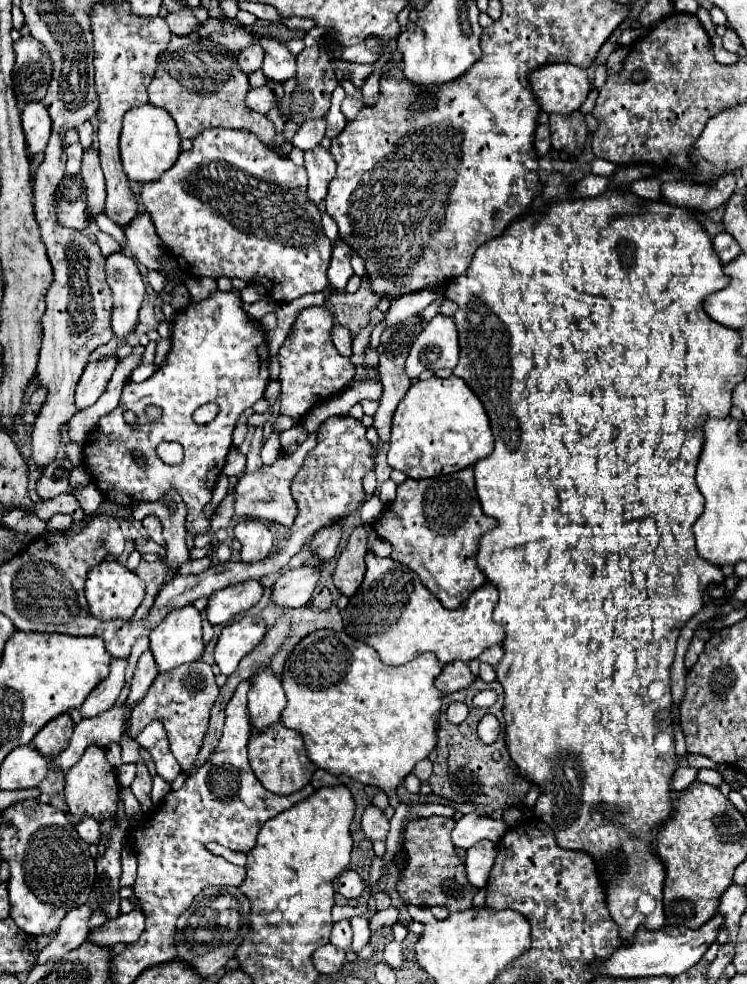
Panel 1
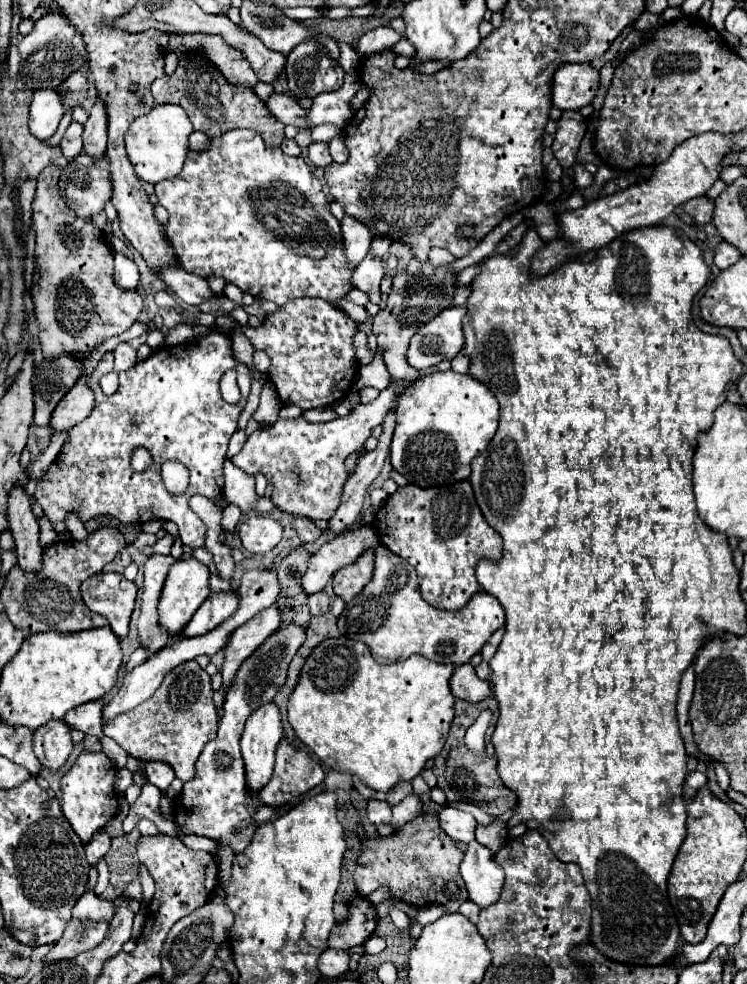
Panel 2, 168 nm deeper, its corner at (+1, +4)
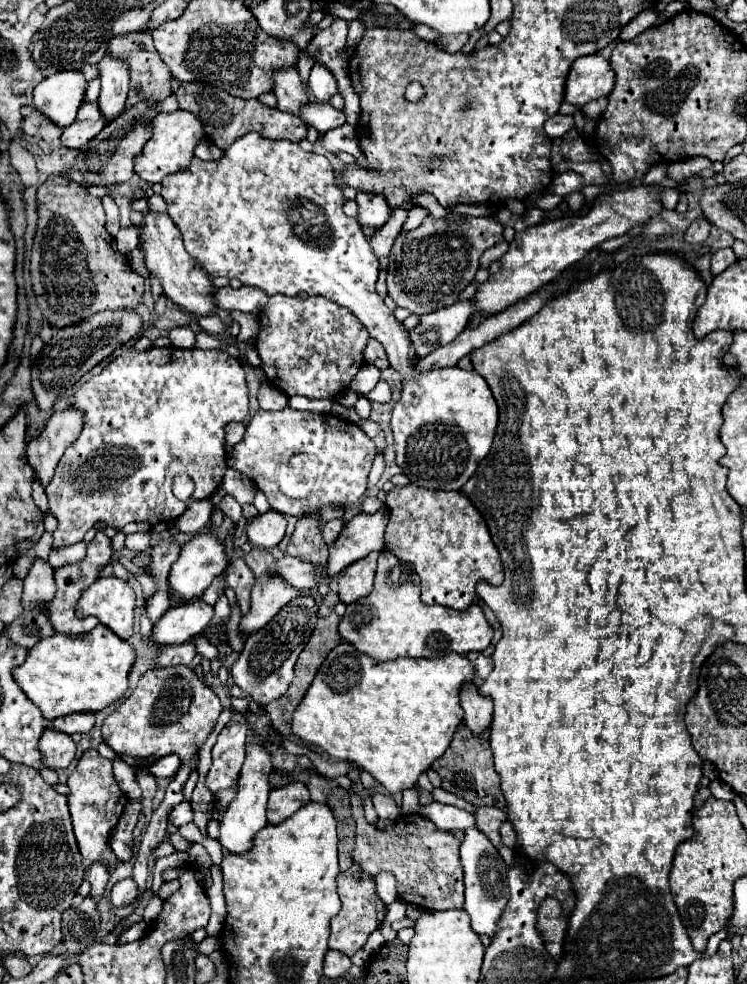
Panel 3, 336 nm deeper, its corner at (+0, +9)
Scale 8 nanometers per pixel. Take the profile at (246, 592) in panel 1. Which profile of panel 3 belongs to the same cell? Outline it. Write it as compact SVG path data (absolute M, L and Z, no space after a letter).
M197 600L195 604L179 604L169 608L159 624L153 626L153 640L161 646L183 644L193 636L199 636L213 618L213 606Z

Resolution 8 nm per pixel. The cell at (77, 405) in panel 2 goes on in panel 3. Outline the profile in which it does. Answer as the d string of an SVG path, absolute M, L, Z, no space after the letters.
M71 408L59 410L53 412L43 432L27 444L25 452L27 462L43 488L51 482L59 458L63 456L67 444L71 444L79 436L81 428L83 428L83 414L79 416L79 410L73 412Z

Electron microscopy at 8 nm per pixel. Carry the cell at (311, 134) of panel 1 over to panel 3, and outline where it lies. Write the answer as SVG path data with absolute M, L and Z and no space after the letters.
M315 64L311 68L307 84L319 102L329 102L329 98L337 92L335 76L331 76L331 72L327 72L327 68L323 68L323 64Z

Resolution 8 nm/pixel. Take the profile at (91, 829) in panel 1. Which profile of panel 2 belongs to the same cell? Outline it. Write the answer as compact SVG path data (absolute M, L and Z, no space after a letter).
M98 831L94 833L94 837L86 843L86 857L88 857L88 863L90 865L96 865L100 861L100 857L106 855L110 847L110 837L106 831Z

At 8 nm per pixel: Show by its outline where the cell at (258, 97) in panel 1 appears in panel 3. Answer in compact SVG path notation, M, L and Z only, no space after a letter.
M319 102L307 104L301 112L301 118L309 126L315 126L315 130L319 130L319 132L327 132L327 130L343 126L347 122L345 110L337 110L331 104L319 104Z

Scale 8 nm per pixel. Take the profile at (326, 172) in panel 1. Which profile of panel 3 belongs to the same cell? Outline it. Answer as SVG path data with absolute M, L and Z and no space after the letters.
M343 124L339 128L333 128L329 132L325 132L321 136L321 144L325 150L329 152L347 152L356 159L356 163L362 168L370 169L371 166L366 160L363 152L359 148L359 140L357 140L357 130L351 124Z

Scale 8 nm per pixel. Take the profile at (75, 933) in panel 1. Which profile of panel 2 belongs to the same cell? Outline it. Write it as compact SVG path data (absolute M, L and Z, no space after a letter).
M86 891L72 909L72 919L78 921L110 921L112 915L112 901L96 897L94 891Z

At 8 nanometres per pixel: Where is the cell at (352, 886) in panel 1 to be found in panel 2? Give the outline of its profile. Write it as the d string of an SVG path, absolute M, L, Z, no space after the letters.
M428 813L418 815L410 823L406 823L398 831L394 831L392 835L382 837L378 841L370 839L368 845L364 845L364 847L366 849L362 851L362 855L358 859L358 867L354 871L356 889L364 897L374 893L382 885L388 885L394 899L400 899L400 901L404 901L404 903L408 903L412 907L426 907L430 903L440 903L440 905L446 905L450 913L456 913L460 903L464 903L468 899L466 885L464 885L464 881L460 877L460 871L458 871L464 853L456 847L456 843L450 837L446 837L446 833L442 833L442 827L438 825L438 817L436 815L428 815Z

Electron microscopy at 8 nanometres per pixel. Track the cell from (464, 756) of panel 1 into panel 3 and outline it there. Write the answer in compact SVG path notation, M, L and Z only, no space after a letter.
M465 724L459 726L453 742L449 744L447 752L433 762L431 766L441 778L443 788L447 792L453 792L455 796L461 796L475 806L495 806L505 810L505 798L499 786L499 774L493 768L493 754L489 748L489 732L485 736L473 736L471 730L465 728Z

